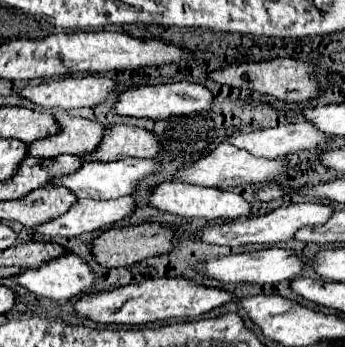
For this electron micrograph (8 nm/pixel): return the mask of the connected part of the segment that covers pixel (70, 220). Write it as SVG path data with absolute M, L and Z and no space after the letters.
M132 196L116 198L116 200L80 200L76 202L64 216L50 220L36 228L36 232L54 236L78 236L84 232L106 230L120 220L130 218L136 210L136 200Z

